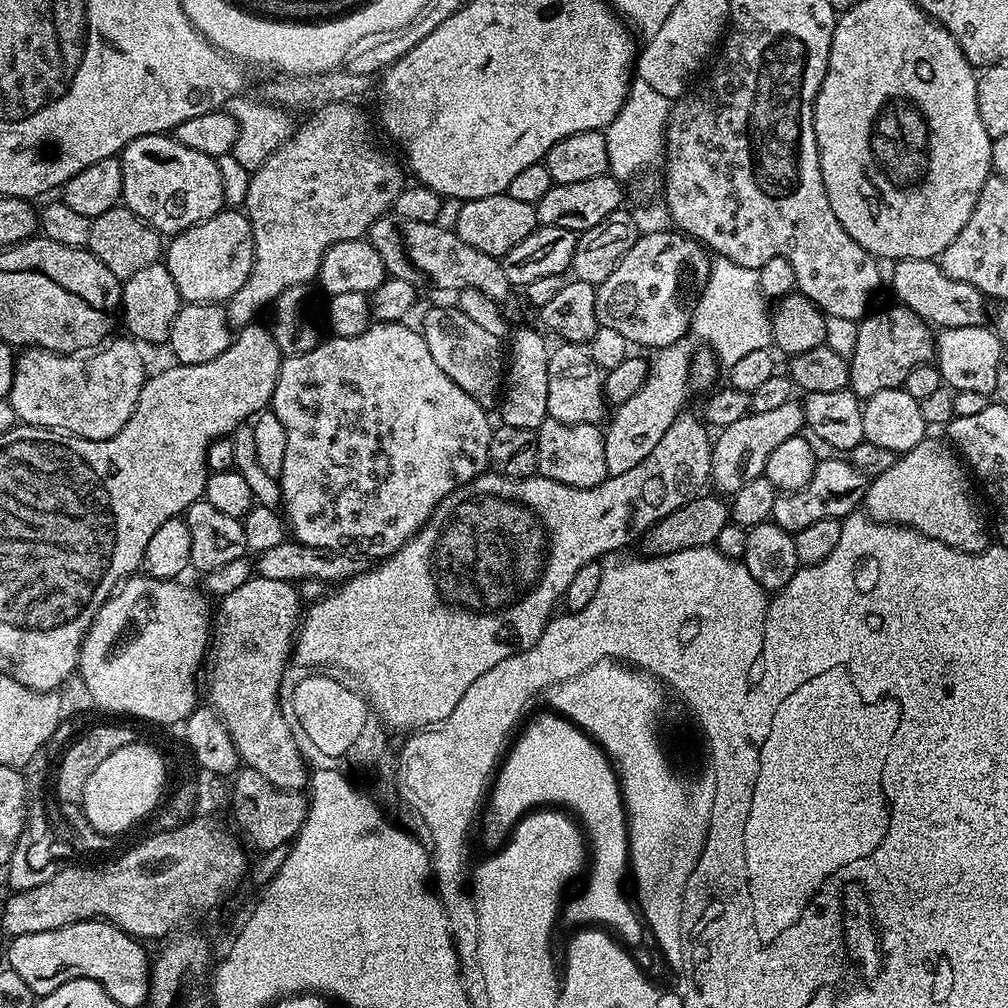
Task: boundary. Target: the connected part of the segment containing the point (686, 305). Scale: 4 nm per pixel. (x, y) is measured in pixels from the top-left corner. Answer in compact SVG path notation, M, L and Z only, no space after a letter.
M679 230L637 235L634 246L626 250L626 258L618 262L614 274L610 274L606 282L596 285L596 309L600 326L618 330L618 334L622 334L622 338L626 338L629 345L641 344L644 348L652 348L651 350L668 348L671 344L683 341L684 335L687 337L692 327L694 297L707 280L709 267L710 256L704 245Z

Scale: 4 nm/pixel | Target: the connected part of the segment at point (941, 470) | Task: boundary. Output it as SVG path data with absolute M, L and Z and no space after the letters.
M940 440L918 442L910 451L897 455L886 474L871 477L863 507L867 515L883 524L913 528L963 552L985 552L990 547L990 524L984 521L984 512L976 501L973 477L959 455Z

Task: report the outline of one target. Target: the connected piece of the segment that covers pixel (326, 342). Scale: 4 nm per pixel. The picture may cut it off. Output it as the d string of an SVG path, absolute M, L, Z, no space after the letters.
M376 322L354 338L324 338L317 348L306 354L283 357L270 410L276 415L278 422L286 426L286 458L282 462L282 474L278 478L282 516L294 539L306 546L347 552L348 555L357 558L392 556L428 521L438 502L442 502L442 498L446 498L456 488L469 484L475 476L481 475L488 468L488 451L494 427L493 421L488 421L489 413L478 402L474 402L474 398L470 398L470 394L466 394L466 390L462 390L462 386L454 382L454 378L447 376L438 367L438 362L434 362L430 346L426 346L423 335L417 329L406 327L403 322Z

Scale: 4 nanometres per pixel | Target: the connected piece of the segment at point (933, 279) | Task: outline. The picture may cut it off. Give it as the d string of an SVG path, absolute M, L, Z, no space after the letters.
M906 258L897 260L892 268L892 292L905 308L914 310L936 330L957 328L958 326L985 326L990 320L990 308L986 305L986 297L978 290L978 286L970 286L970 282L958 282L958 278L950 278L942 270L936 260L926 258Z

